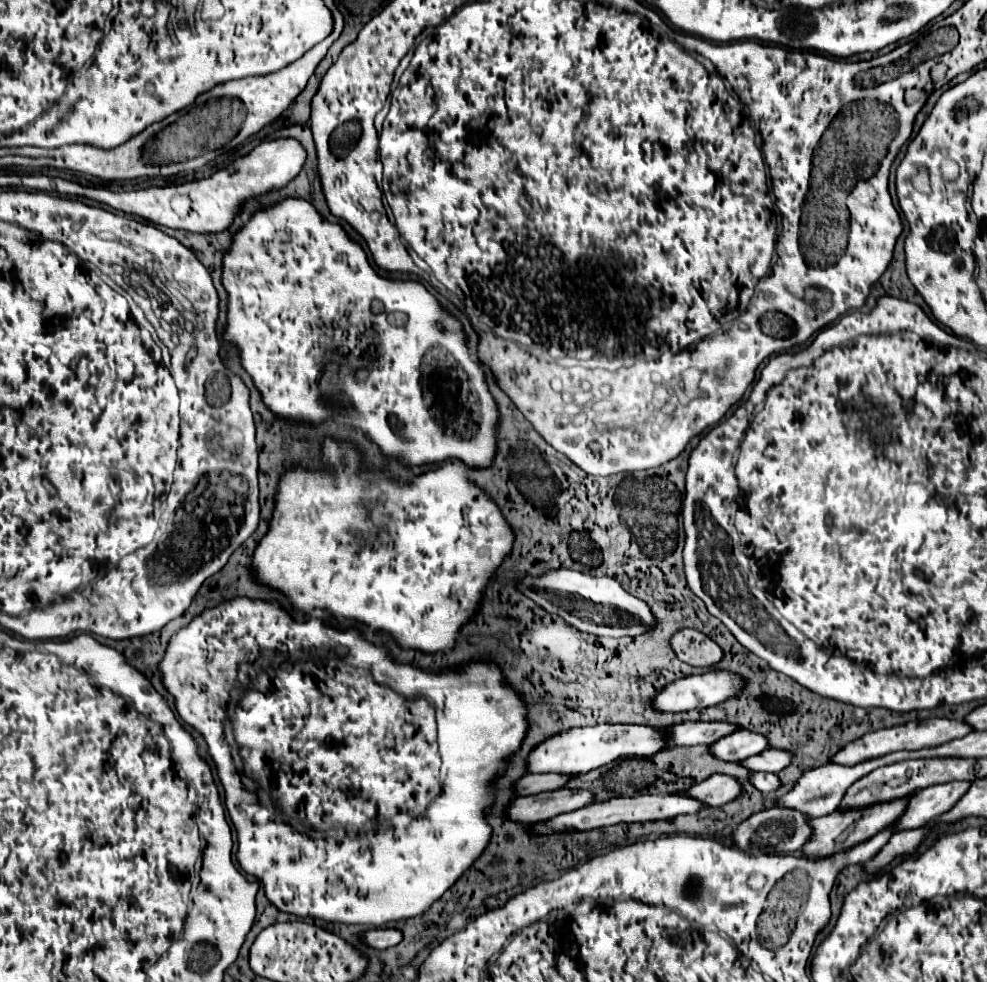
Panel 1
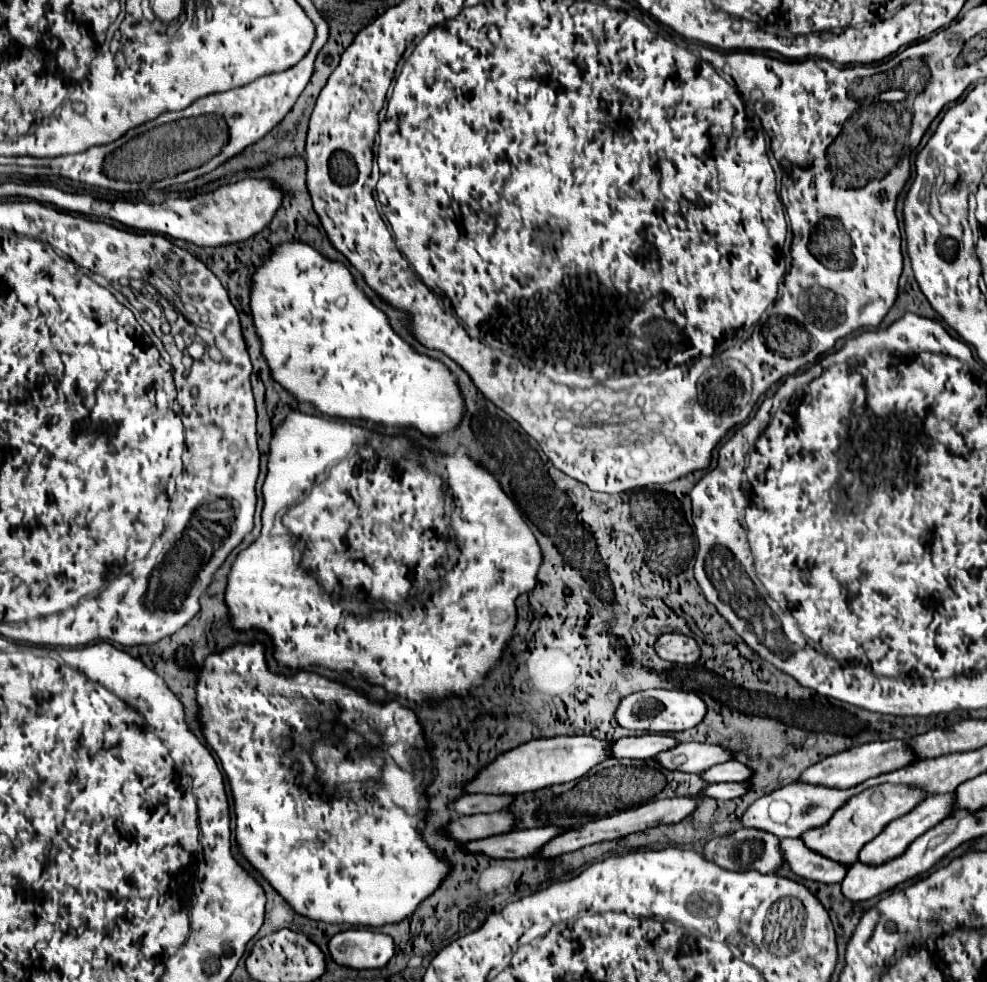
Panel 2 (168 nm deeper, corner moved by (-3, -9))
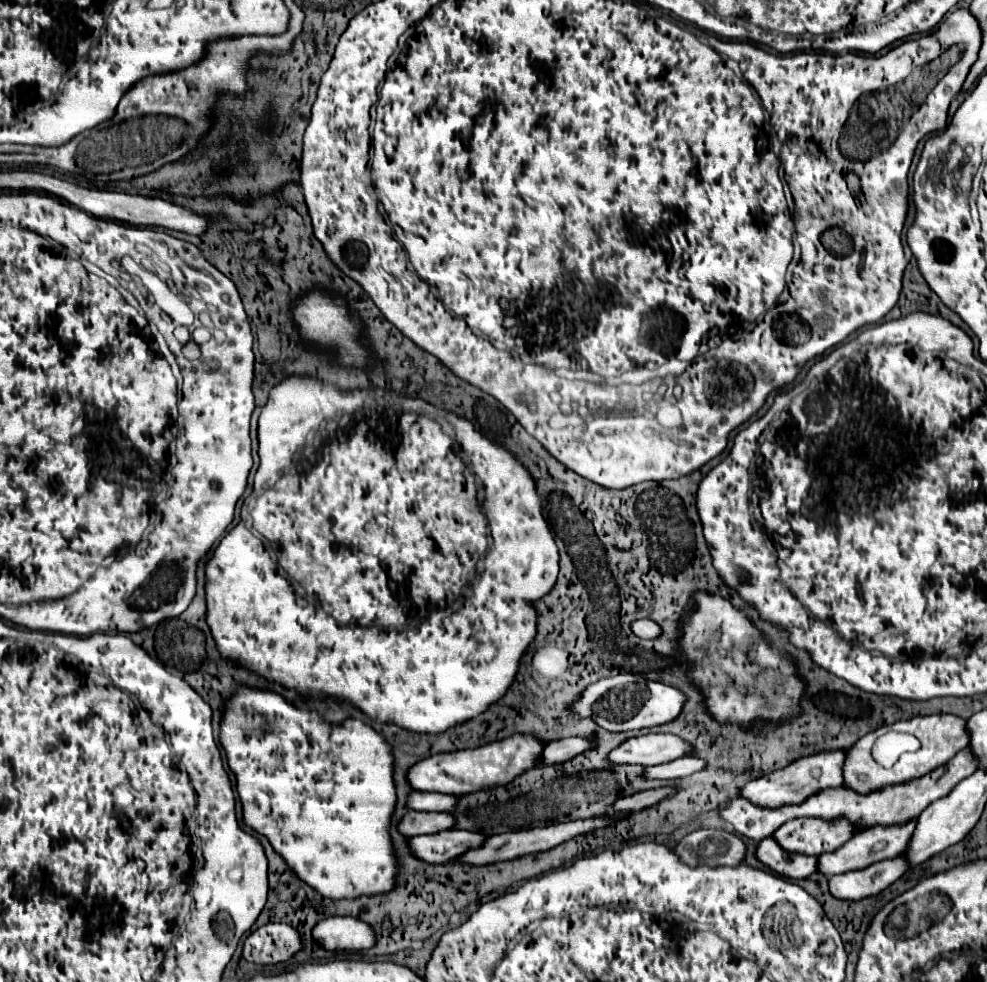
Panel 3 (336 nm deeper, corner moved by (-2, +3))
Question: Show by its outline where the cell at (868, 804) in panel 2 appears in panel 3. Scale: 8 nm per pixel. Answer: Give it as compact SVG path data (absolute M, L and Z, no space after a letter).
M796 818L784 822L772 838L784 848L786 852L806 854L806 856L820 856L824 852L832 852L840 848L852 836L852 828L840 820L840 824L824 824L824 820L812 818Z

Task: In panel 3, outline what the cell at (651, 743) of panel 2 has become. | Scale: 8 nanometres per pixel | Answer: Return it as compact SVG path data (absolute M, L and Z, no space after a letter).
M566 738L566 740L554 740L548 742L542 748L542 760L538 766L552 766L552 764L560 764L564 760L574 758L576 754L582 754L584 750L592 748L594 744L590 744L584 738Z

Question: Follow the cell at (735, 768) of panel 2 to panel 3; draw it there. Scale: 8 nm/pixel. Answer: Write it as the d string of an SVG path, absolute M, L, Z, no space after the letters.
M682 756L676 758L672 762L666 764L656 764L656 766L648 766L642 772L642 778L646 780L676 780L694 772L704 770L704 764L700 764L700 760L696 760L694 756Z

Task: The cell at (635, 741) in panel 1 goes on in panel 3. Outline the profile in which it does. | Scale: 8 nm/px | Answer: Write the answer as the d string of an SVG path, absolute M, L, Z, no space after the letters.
M510 736L500 742L492 742L486 746L480 746L476 750L456 750L456 752L444 752L434 754L430 758L420 760L408 770L408 784L410 788L418 792L442 792L442 794L470 794L478 790L490 790L496 786L504 786L520 772L526 772L536 766L536 756L540 756L542 742L538 742L534 736Z

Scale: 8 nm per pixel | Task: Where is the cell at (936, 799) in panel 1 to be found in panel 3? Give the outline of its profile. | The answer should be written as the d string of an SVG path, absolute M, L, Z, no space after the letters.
M908 824L908 828L872 828L872 832L860 832L848 840L848 844L840 846L834 852L826 852L818 858L818 872L824 876L836 876L850 870L862 870L874 862L890 860L900 856L908 844L908 836L912 836L914 824Z

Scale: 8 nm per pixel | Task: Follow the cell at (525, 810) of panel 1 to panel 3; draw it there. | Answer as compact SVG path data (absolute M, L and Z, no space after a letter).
M408 810L398 822L398 832L404 836L434 834L452 828L452 816L448 812L412 812Z

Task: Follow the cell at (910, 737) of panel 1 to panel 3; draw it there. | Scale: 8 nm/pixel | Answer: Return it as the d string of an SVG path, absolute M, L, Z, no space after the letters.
M832 750L832 752L822 752L822 754L812 754L806 758L800 758L792 764L788 764L782 770L770 772L762 778L756 778L748 782L738 796L752 802L758 808L782 808L788 804L802 804L810 796L818 794L820 790L826 788L838 788L840 786L840 764L844 764L844 750Z

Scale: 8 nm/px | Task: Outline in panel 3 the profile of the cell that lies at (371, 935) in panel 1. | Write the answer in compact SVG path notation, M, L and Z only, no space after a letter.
M332 916L312 928L312 938L326 950L362 950L376 942L372 926L356 918Z

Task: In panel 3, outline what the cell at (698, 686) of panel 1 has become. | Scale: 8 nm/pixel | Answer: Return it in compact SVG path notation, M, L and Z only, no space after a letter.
M618 674L586 686L580 698L568 706L568 710L572 712L572 716L580 718L592 716L592 720L608 732L630 732L674 720L682 712L684 702L686 698L678 688L666 686L662 682L648 682L642 676L634 674Z

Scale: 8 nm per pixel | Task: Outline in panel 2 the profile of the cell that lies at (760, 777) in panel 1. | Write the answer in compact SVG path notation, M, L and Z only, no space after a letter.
M725 782L725 784L711 784L707 788L707 796L713 796L717 800L731 800L737 796L745 796L749 792L749 782Z

